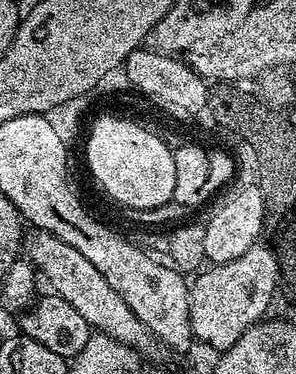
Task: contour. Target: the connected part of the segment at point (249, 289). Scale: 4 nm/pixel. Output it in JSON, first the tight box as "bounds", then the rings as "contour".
{"bounds":[188,243,280,351],"contour":[[[257,243],[246,251],[246,255],[230,259],[230,263],[205,268],[196,279],[196,282],[191,282],[188,294],[193,338],[215,351],[223,351],[238,343],[244,332],[267,314],[264,312],[272,296],[278,293],[280,268],[271,248],[267,244]]]}

